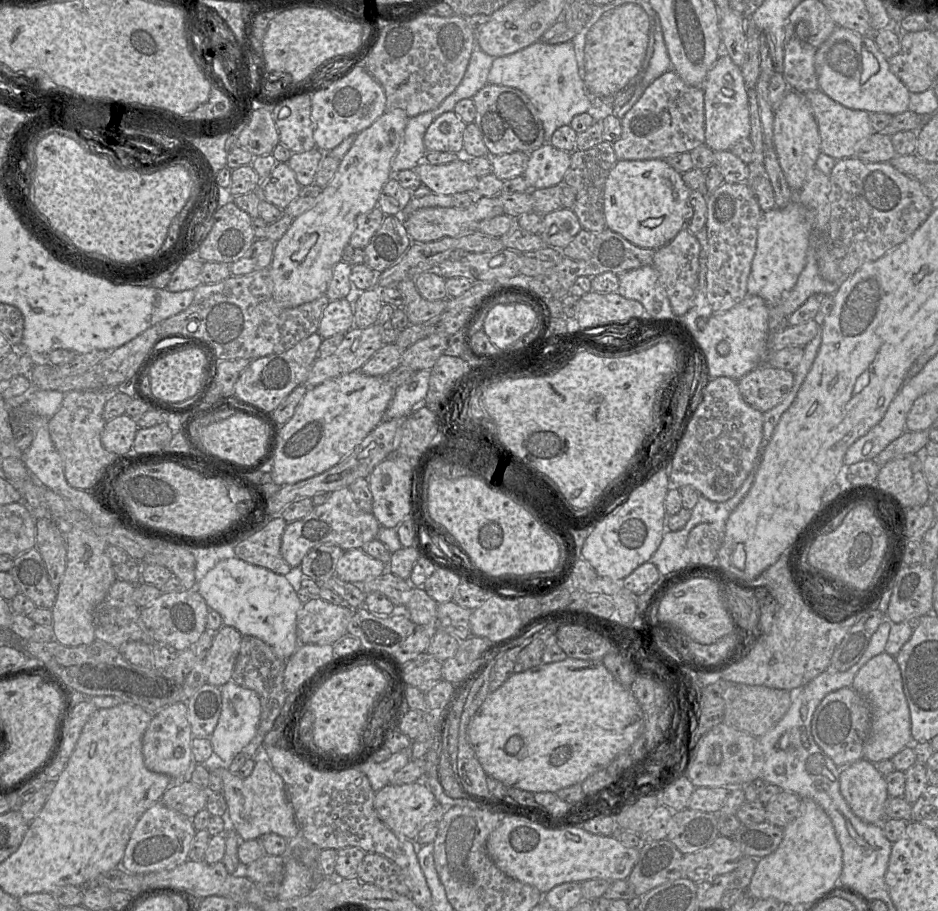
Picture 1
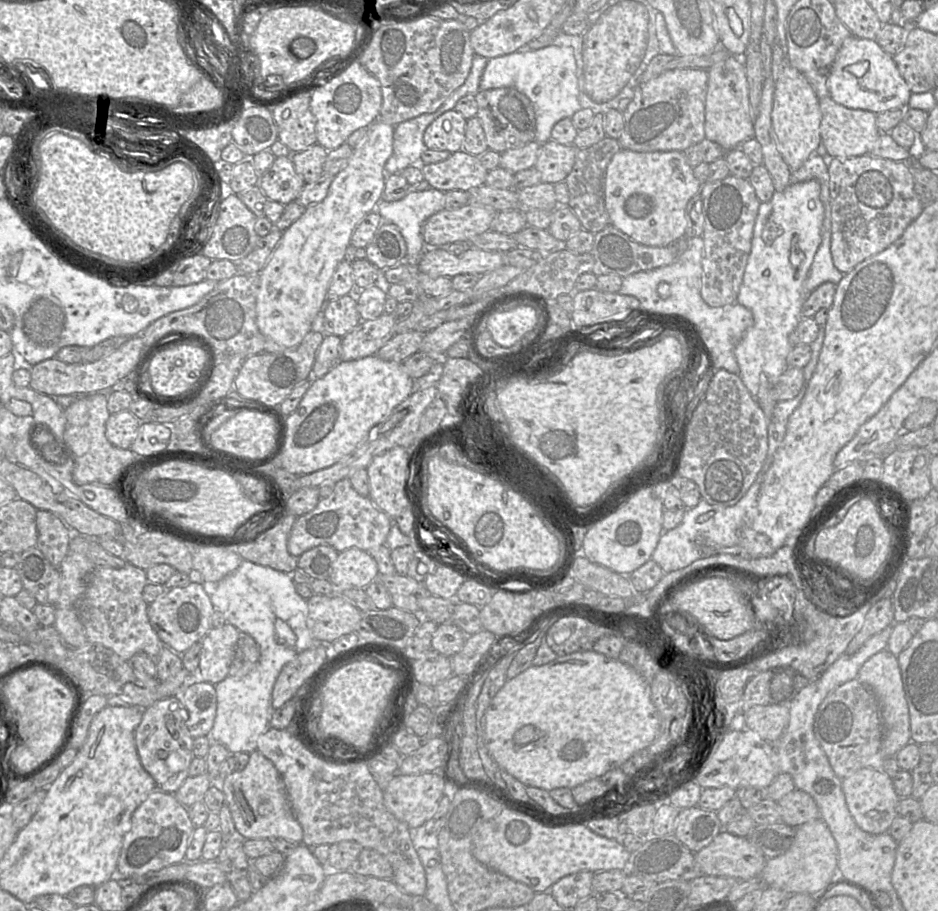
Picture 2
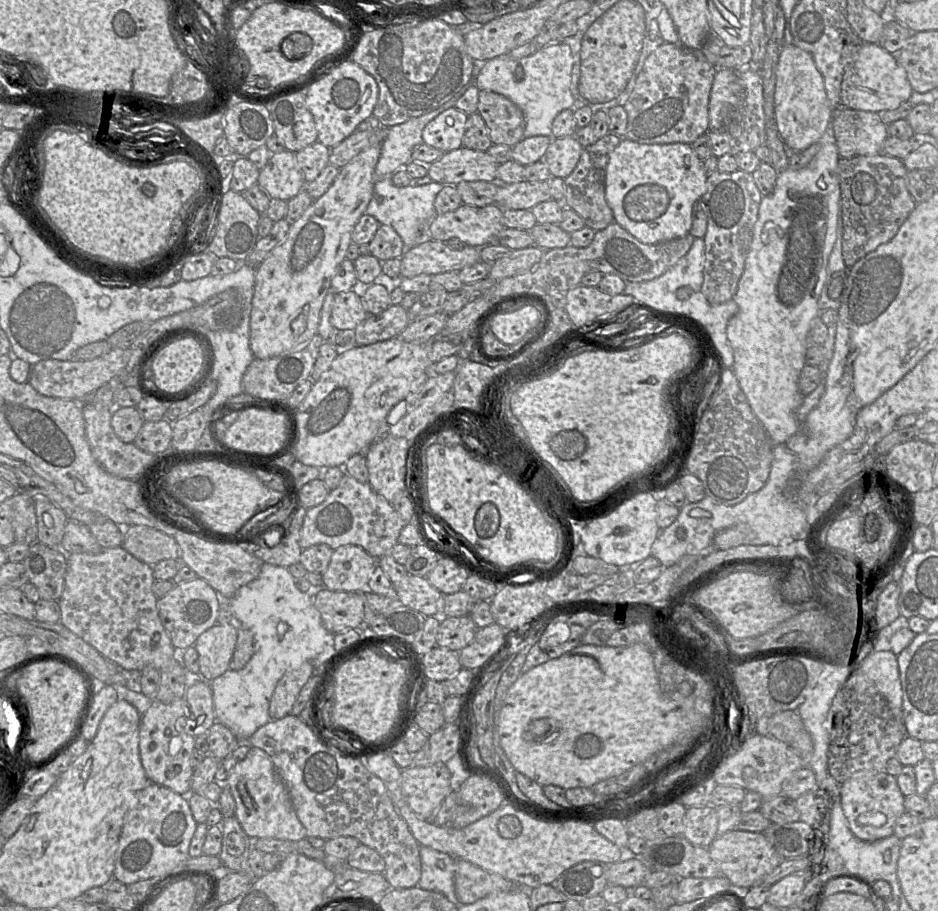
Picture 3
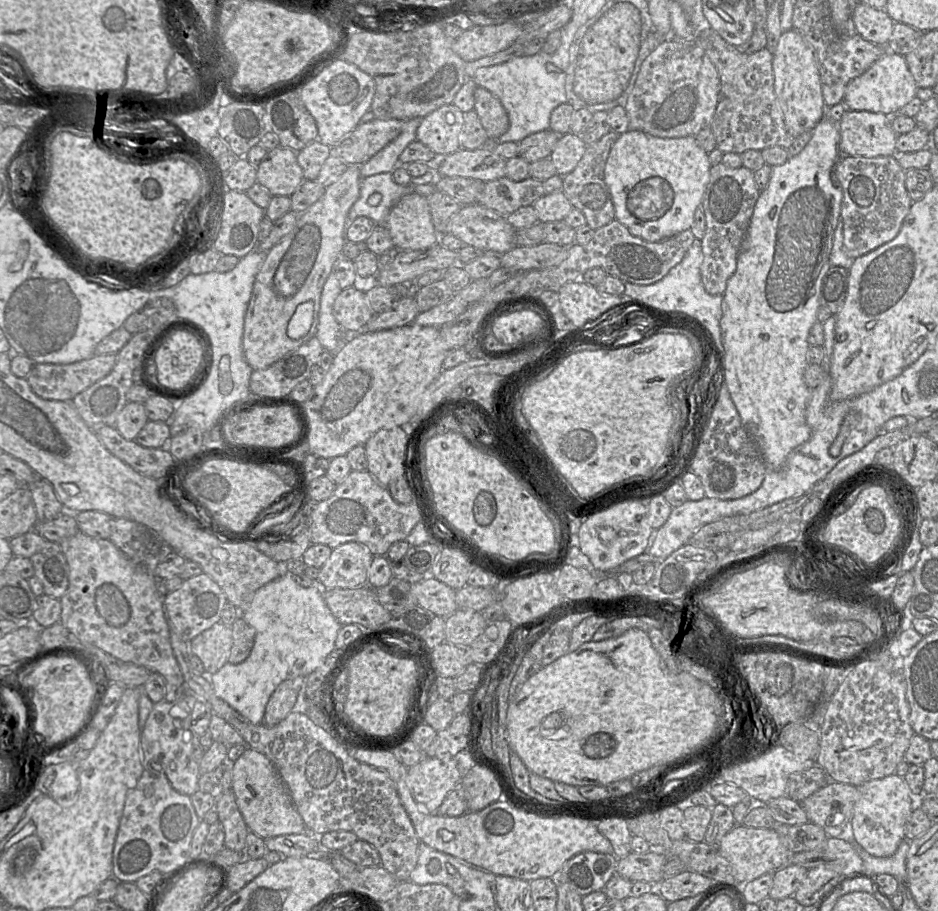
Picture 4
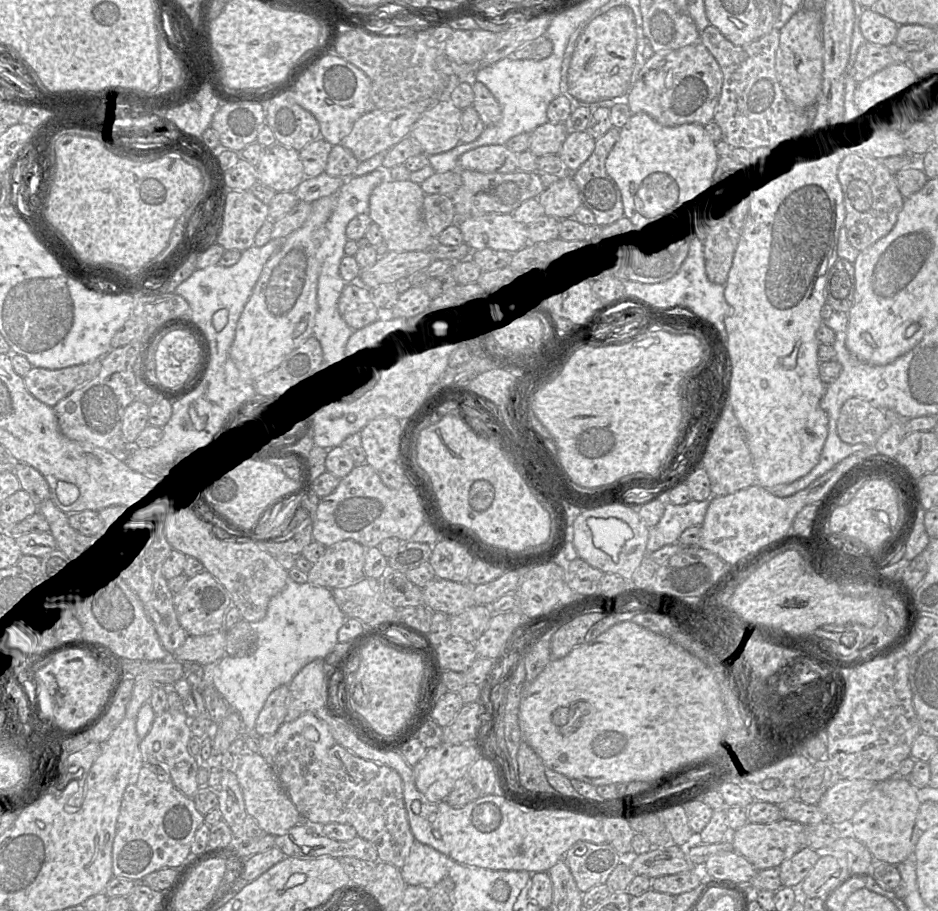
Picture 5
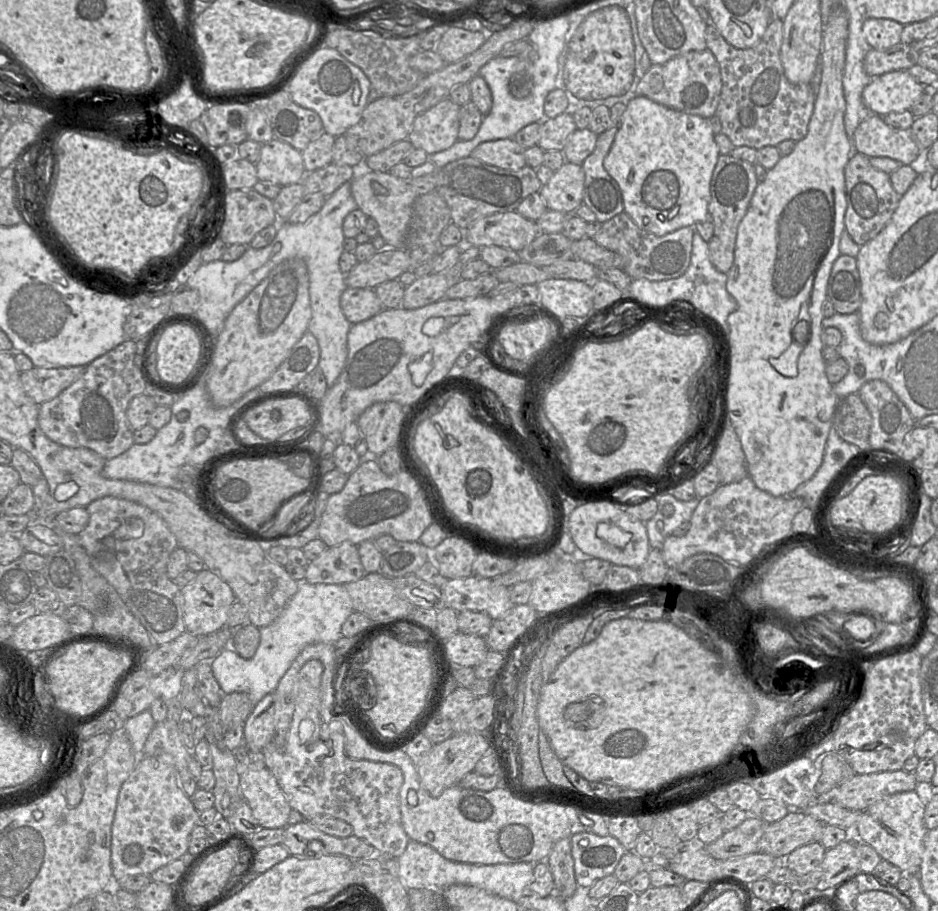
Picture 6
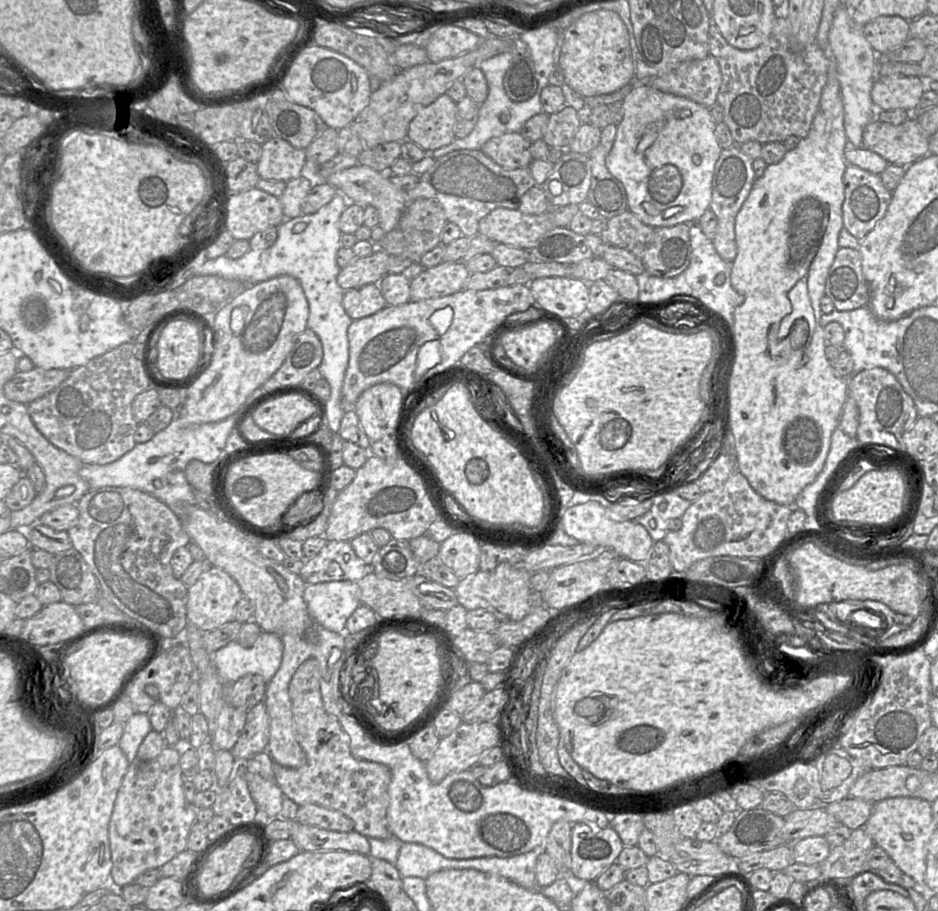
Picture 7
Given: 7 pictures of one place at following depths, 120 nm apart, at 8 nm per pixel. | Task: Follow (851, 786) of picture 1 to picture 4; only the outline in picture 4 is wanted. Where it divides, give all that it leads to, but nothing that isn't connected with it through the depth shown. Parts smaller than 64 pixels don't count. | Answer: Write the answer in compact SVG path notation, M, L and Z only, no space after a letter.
M895 773L868 781L858 787L851 828L854 842L859 848L875 857L889 857L905 838L905 827L916 807L916 797L910 792L905 779Z

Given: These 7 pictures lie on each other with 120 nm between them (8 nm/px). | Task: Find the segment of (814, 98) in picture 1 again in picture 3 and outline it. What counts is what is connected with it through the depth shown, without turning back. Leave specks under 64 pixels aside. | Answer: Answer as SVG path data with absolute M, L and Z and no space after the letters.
M832 106L830 125L841 158L872 156L882 152L888 127L875 112Z

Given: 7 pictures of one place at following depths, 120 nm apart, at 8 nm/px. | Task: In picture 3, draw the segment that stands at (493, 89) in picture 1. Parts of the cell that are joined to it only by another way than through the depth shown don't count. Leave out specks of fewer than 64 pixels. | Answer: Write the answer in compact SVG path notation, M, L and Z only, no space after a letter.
M480 91L478 113L488 128L488 135L493 144L513 147L525 139L523 113L505 96L492 91Z

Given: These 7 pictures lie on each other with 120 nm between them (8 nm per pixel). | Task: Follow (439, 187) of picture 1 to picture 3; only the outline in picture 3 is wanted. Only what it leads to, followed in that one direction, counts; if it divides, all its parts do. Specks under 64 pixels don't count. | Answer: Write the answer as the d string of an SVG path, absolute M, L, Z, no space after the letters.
M464 146L445 152L429 165L430 178L443 185L456 185L462 181L495 182L498 164L487 151Z

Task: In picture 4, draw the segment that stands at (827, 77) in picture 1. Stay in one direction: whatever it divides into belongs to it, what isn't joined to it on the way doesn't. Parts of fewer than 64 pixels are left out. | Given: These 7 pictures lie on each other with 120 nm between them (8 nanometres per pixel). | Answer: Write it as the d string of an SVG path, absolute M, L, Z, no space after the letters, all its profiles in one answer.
M886 51L863 74L852 79L843 97L843 103L852 111L869 111L883 113L886 116L895 114L916 96L917 85L910 73L903 55Z

